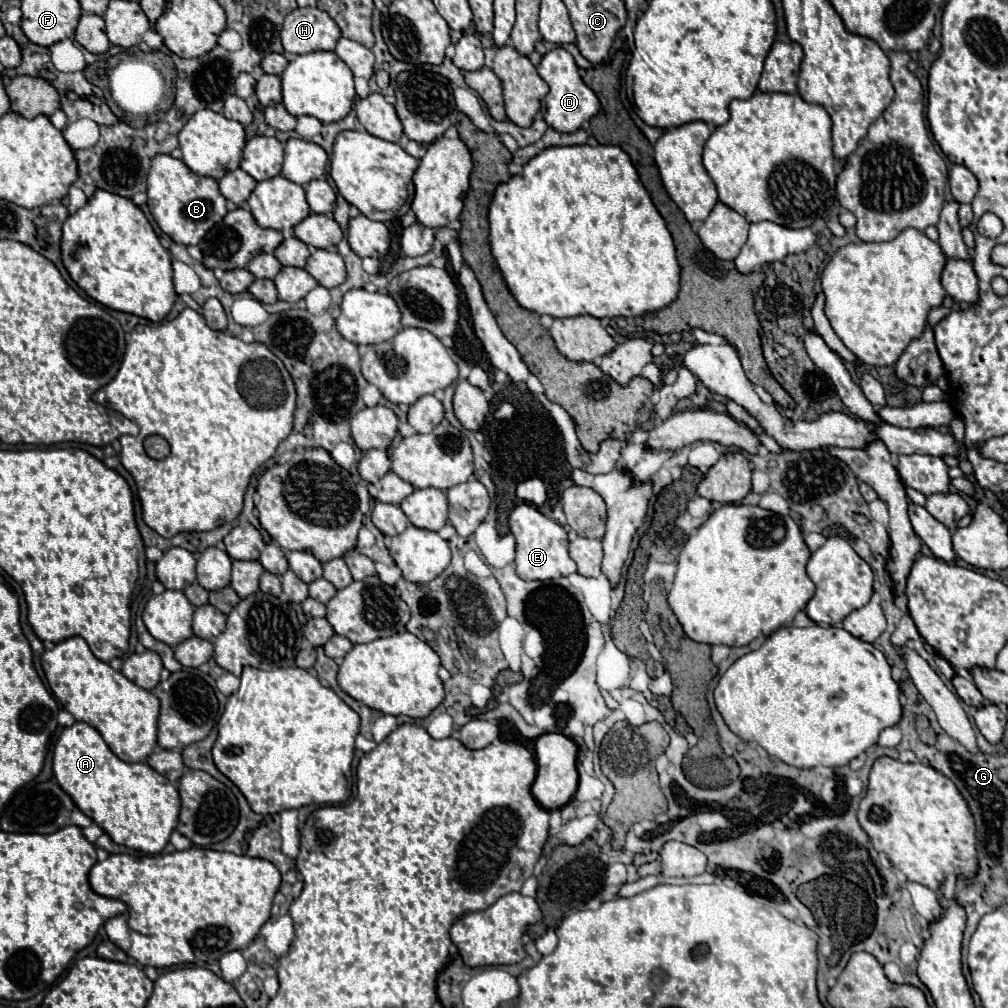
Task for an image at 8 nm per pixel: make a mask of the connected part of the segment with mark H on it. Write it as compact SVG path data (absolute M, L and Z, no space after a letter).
M318 7L294 9L282 27L282 45L288 53L332 51L340 39L336 21Z

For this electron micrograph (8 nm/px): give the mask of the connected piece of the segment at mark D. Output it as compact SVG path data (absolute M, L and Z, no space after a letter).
M554 47L552 51L548 51L538 65L538 75L550 85L550 91L542 101L542 115L544 115L544 121L552 129L556 129L560 133L574 133L582 127L584 121L588 121L590 117L594 117L598 113L600 101L596 97L596 93L588 85L584 85L580 73L578 73L578 65L566 49Z

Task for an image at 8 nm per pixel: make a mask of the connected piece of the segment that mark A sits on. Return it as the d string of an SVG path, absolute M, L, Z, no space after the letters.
M74 723L62 731L52 767L60 787L114 843L154 855L170 841L180 813L178 789L148 763L126 763L118 759L92 725Z

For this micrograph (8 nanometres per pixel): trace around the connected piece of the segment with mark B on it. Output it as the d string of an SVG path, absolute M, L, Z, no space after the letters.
M156 155L148 173L148 207L158 227L180 245L198 245L204 235L228 213L226 199L218 191L218 181L192 173L182 159Z

